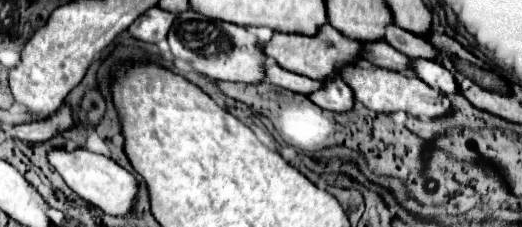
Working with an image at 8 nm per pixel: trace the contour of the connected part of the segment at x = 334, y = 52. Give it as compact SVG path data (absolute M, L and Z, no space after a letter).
M330 24L322 26L320 32L316 36L302 36L302 34L282 34L282 32L274 32L272 40L262 46L262 50L274 58L282 68L298 72L302 76L308 76L312 80L318 82L326 82L330 78L336 78L340 74L342 66L348 64L358 64L362 60L362 52L364 46L360 46L360 42L346 38L342 32L334 30Z

